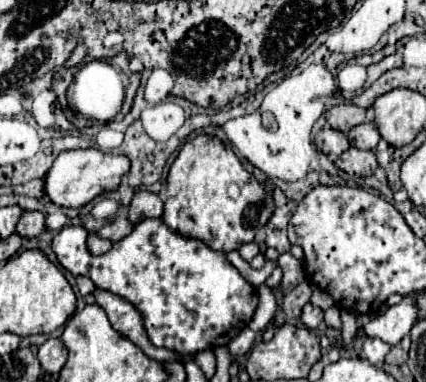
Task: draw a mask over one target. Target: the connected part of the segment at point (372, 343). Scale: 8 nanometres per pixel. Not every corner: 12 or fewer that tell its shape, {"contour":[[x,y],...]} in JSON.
{"contour":[[367,338],[363,356],[371,364],[383,364],[389,344]]}

